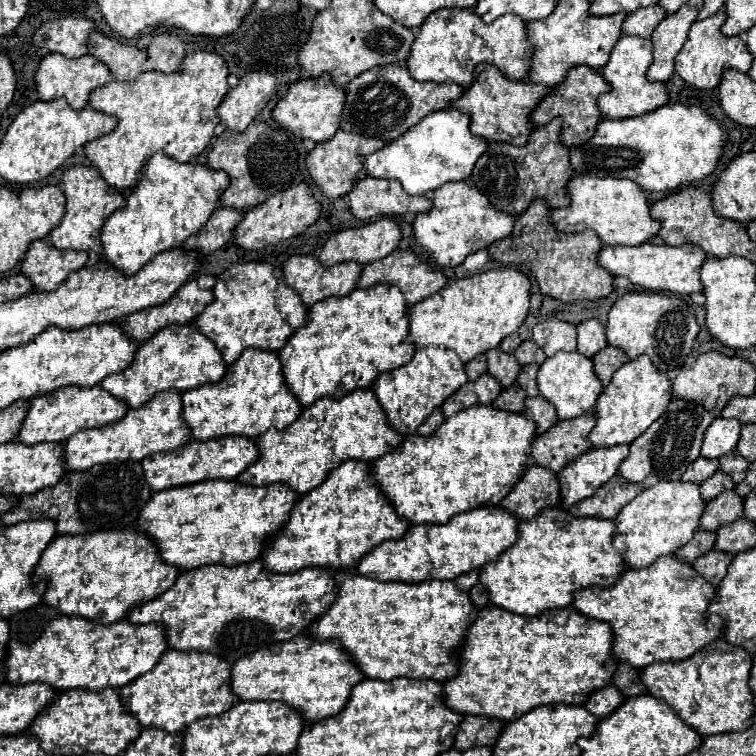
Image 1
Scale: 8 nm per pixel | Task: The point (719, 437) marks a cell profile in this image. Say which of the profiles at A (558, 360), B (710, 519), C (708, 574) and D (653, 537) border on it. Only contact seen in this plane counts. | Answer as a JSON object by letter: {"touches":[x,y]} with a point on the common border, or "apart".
{"A":"apart","B":"apart","C":"apart","D":"apart"}

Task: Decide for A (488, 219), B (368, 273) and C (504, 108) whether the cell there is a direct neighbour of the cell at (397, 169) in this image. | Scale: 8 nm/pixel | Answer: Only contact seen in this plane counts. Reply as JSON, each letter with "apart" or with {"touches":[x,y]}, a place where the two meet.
{"A":{"touches":[447,182]},"B":"apart","C":{"touches":[469,122]}}

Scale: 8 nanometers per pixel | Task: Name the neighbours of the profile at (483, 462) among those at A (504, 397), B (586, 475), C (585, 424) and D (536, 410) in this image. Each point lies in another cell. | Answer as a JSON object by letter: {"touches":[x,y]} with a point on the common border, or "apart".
{"A":{"touches":[504,409]},"B":"apart","C":{"touches":[529,448]},"D":{"touches":[532,420]}}

